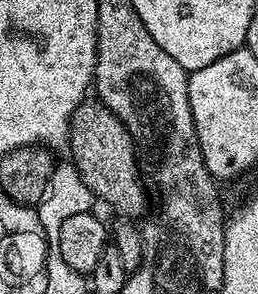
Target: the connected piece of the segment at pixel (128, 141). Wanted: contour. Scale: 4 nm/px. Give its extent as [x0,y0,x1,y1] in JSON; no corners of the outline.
[68,102,146,218]

